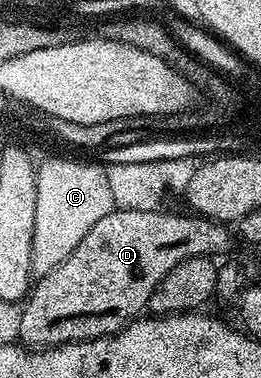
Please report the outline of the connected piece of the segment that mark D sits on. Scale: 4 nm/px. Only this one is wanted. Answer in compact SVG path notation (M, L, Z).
M122 209L98 218L72 253L33 283L22 304L19 339L39 350L122 331L147 309L154 290L178 262L191 256L216 258L231 246L232 236L221 221L187 215Z

